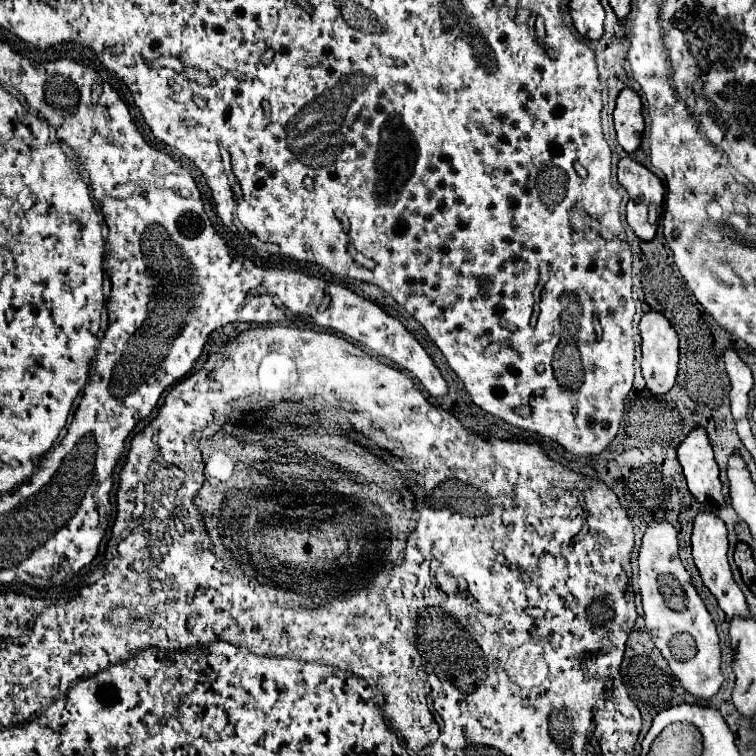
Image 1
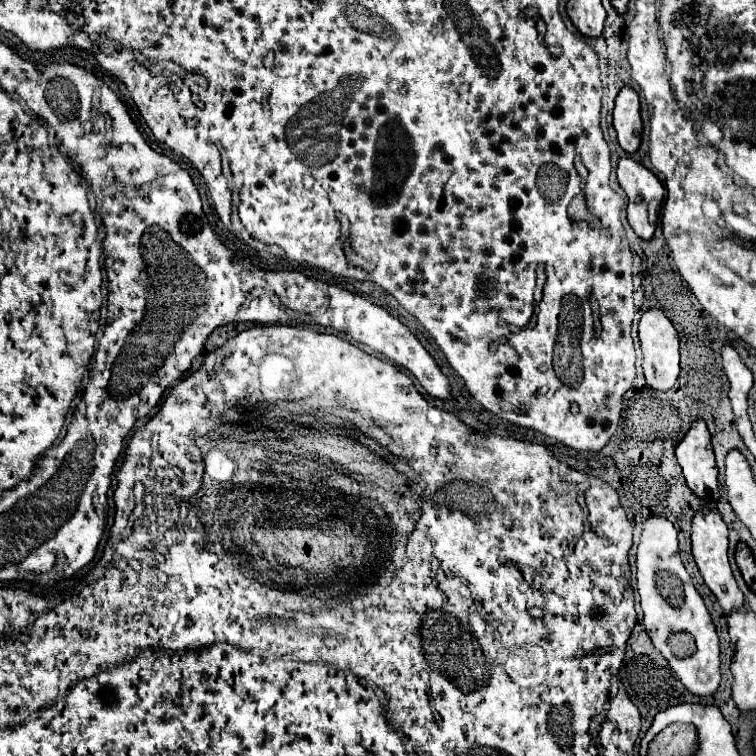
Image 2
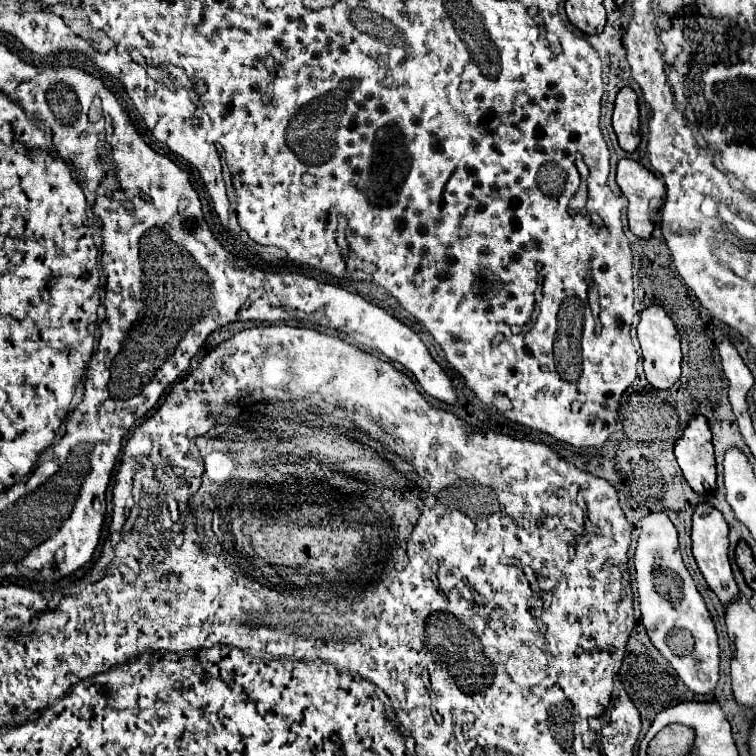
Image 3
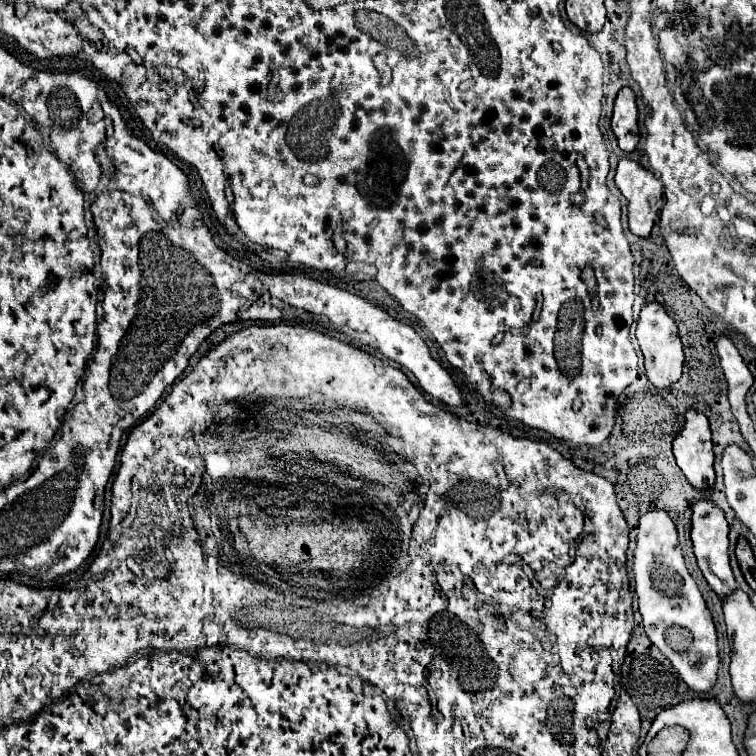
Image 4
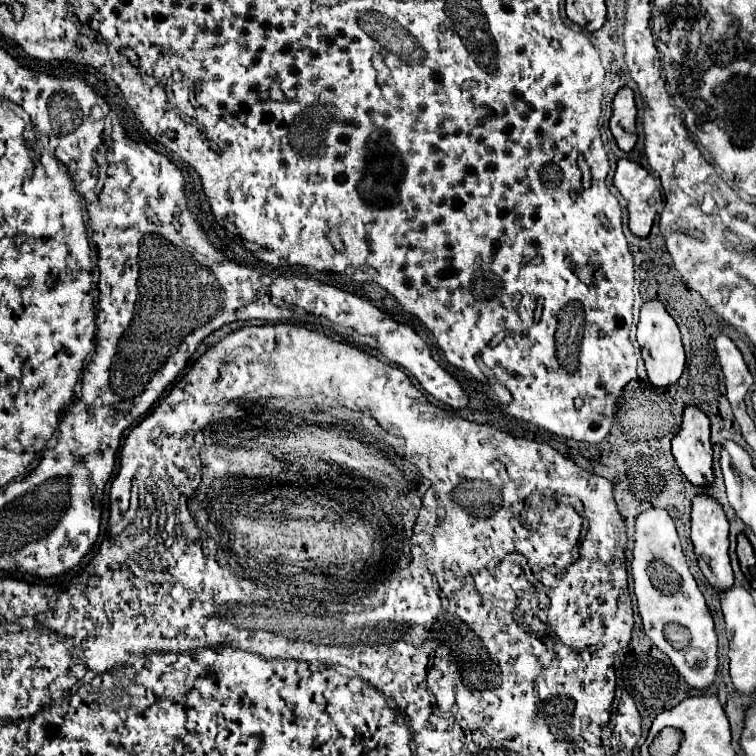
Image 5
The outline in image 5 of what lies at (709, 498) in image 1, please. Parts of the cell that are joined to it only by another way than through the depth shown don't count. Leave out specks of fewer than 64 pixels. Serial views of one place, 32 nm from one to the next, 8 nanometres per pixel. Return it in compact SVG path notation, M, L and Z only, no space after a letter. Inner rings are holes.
M686 406L682 418L682 428L672 438L672 454L682 474L692 484L704 488L714 482L710 422L708 416L694 406Z

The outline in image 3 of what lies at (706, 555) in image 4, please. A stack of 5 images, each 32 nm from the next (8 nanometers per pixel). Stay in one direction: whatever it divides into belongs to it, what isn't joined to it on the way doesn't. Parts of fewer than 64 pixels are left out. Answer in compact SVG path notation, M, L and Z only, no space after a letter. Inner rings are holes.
M706 504L696 506L696 512L692 516L692 552L700 572L704 574L706 584L720 598L722 606L730 606L732 602L736 602L740 598L740 590L736 586L736 580L730 570L730 562L728 562L728 524L724 516L712 506L706 506Z

